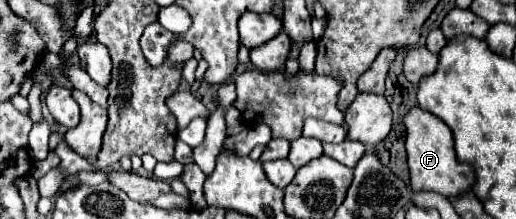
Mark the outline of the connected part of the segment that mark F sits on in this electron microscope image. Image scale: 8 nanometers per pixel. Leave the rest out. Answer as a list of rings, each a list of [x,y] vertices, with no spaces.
[[[415,106],[405,116],[405,128],[407,128],[405,144],[407,144],[413,192],[429,190],[429,192],[437,192],[445,198],[457,198],[461,194],[471,192],[471,188],[475,184],[475,170],[471,164],[463,164],[457,160],[455,148],[453,148],[453,134],[445,122],[441,122],[433,114]]]

